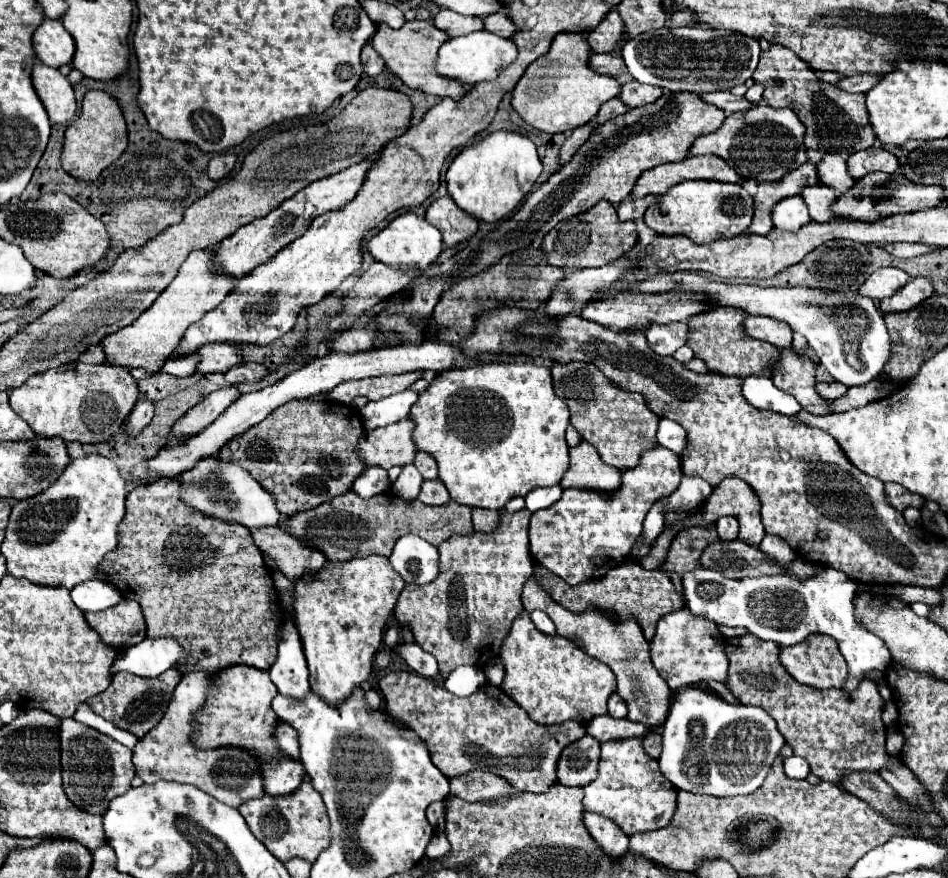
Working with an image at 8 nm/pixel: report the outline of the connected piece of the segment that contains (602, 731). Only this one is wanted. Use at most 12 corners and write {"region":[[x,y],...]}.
{"region":[[600,715],[586,733],[600,743],[642,739],[654,729],[630,719]]}

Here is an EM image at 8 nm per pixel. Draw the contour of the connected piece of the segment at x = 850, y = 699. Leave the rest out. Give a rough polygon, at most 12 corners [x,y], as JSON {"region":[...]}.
{"region":[[726,639],[726,687],[822,781],[890,755],[876,683],[800,685],[780,645]]}

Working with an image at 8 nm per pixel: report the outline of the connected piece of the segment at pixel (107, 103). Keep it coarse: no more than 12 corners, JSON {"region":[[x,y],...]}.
{"region":[[86,93],[62,167],[94,181],[128,145],[116,99]]}

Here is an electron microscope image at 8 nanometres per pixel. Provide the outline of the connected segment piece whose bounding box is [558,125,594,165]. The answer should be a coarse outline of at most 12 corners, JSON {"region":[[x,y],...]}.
{"region":[[582,125],[564,141],[558,165],[570,161],[576,149],[590,137],[594,127]]}

